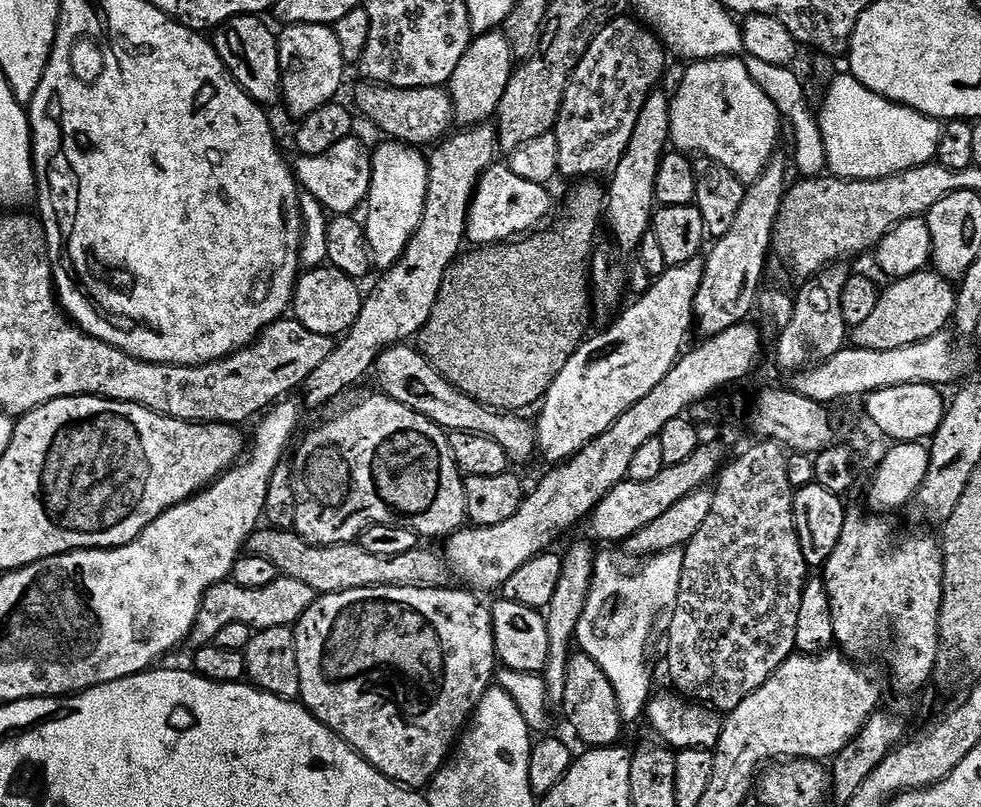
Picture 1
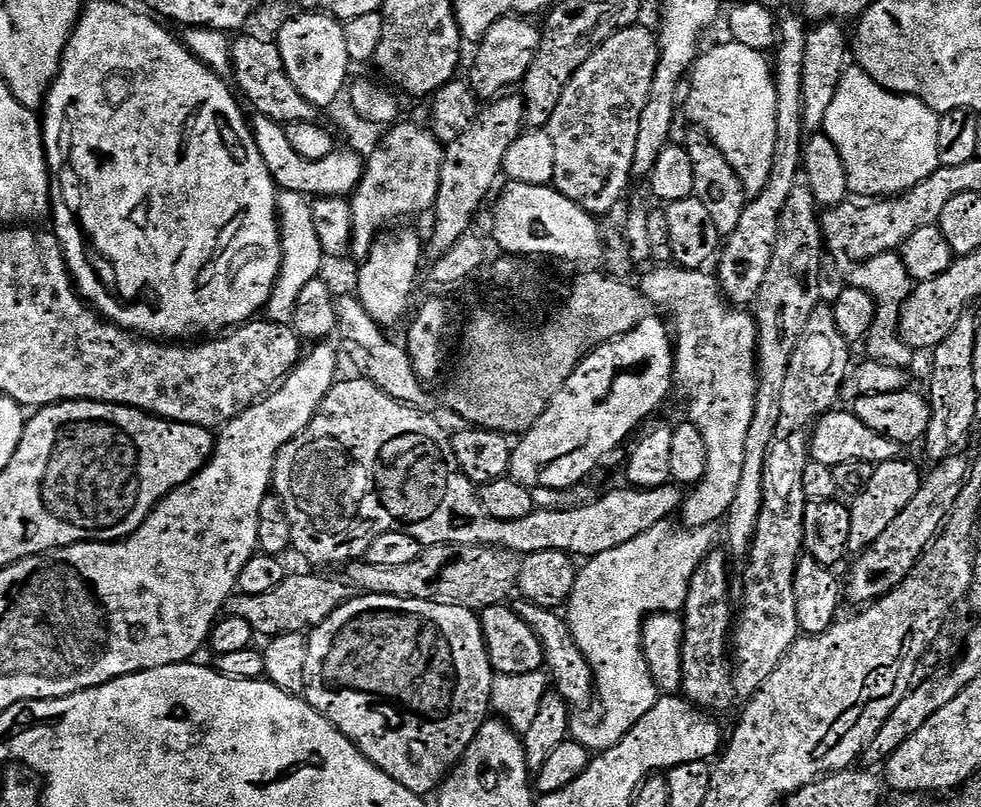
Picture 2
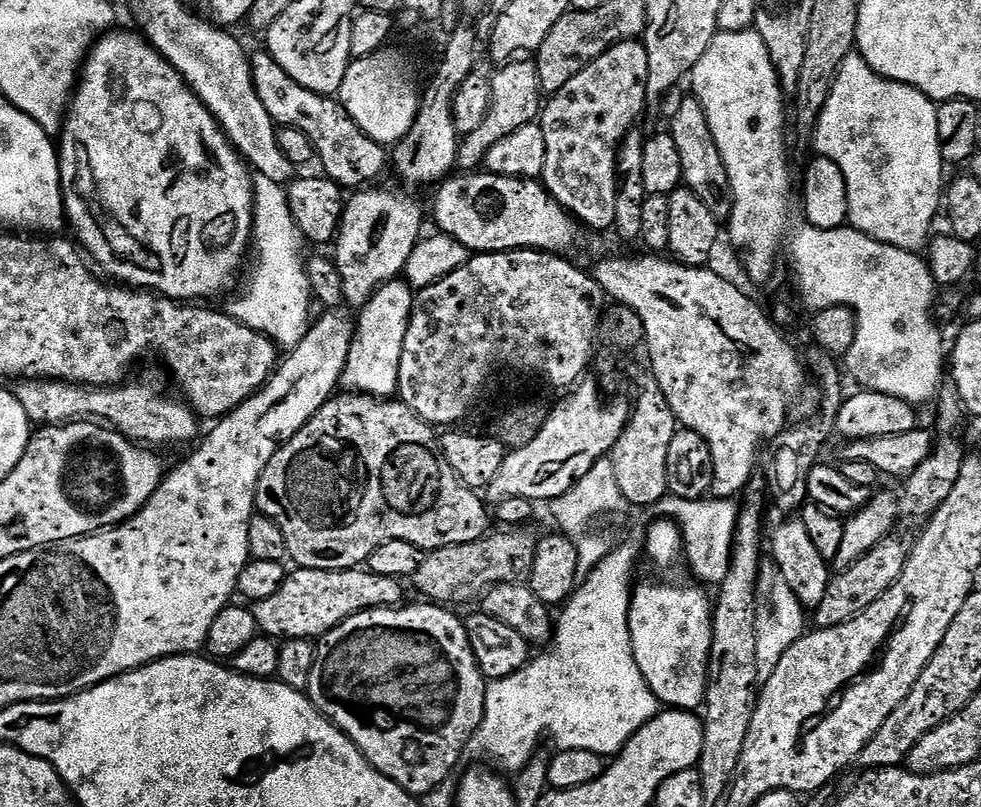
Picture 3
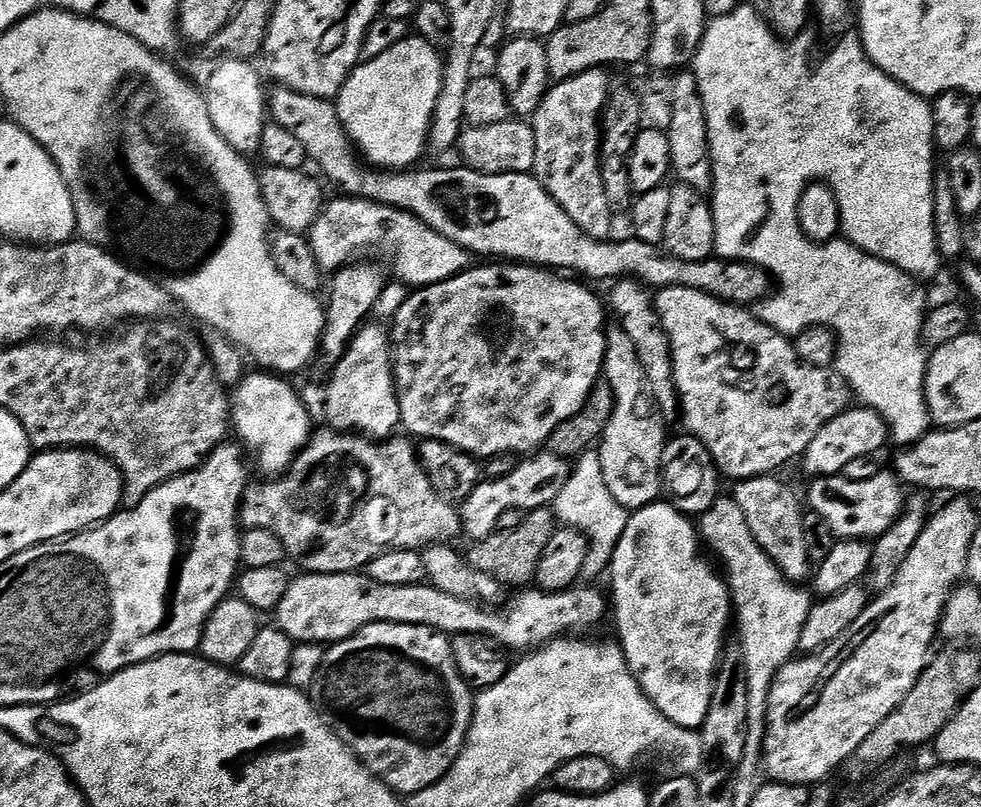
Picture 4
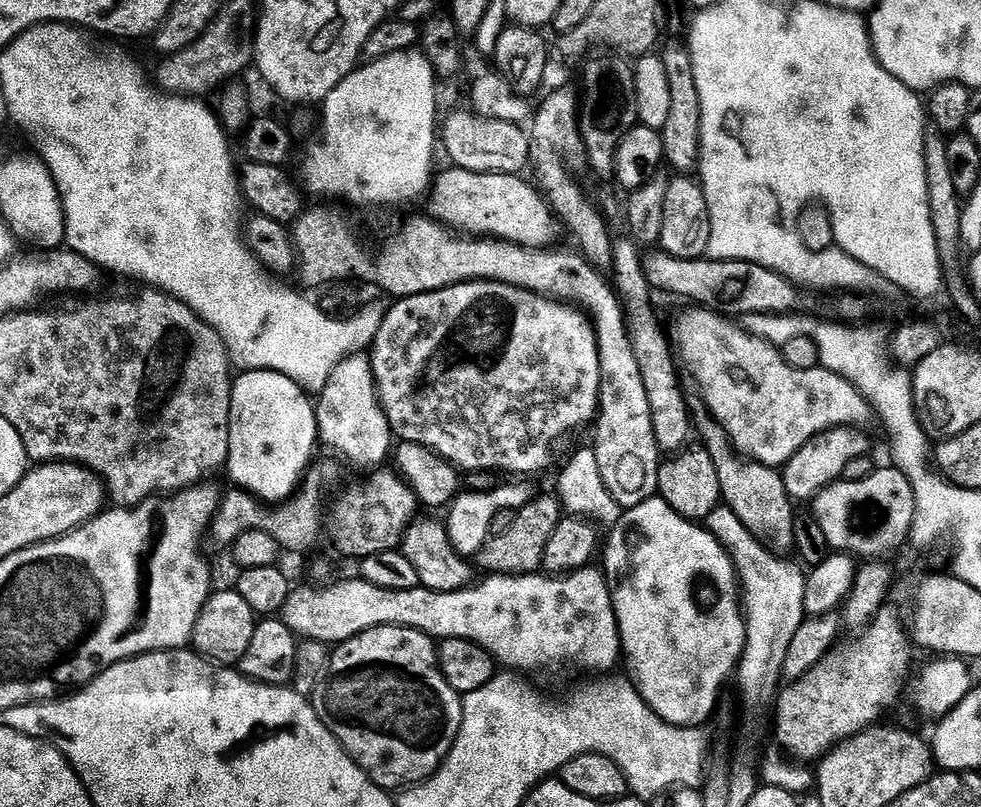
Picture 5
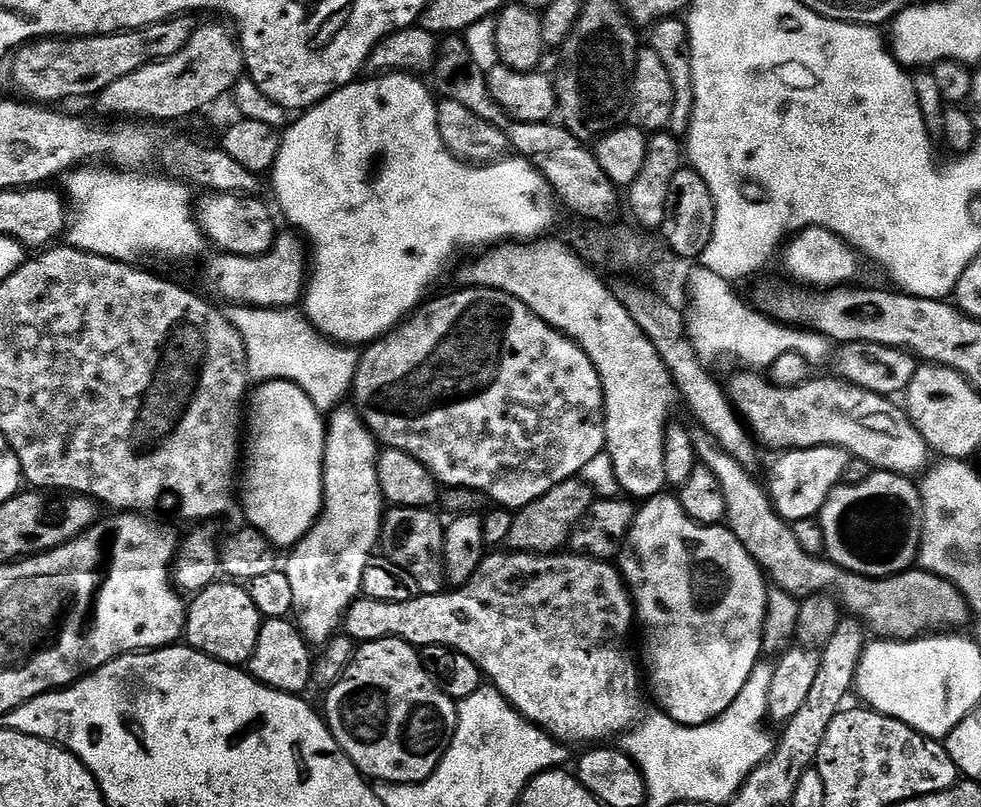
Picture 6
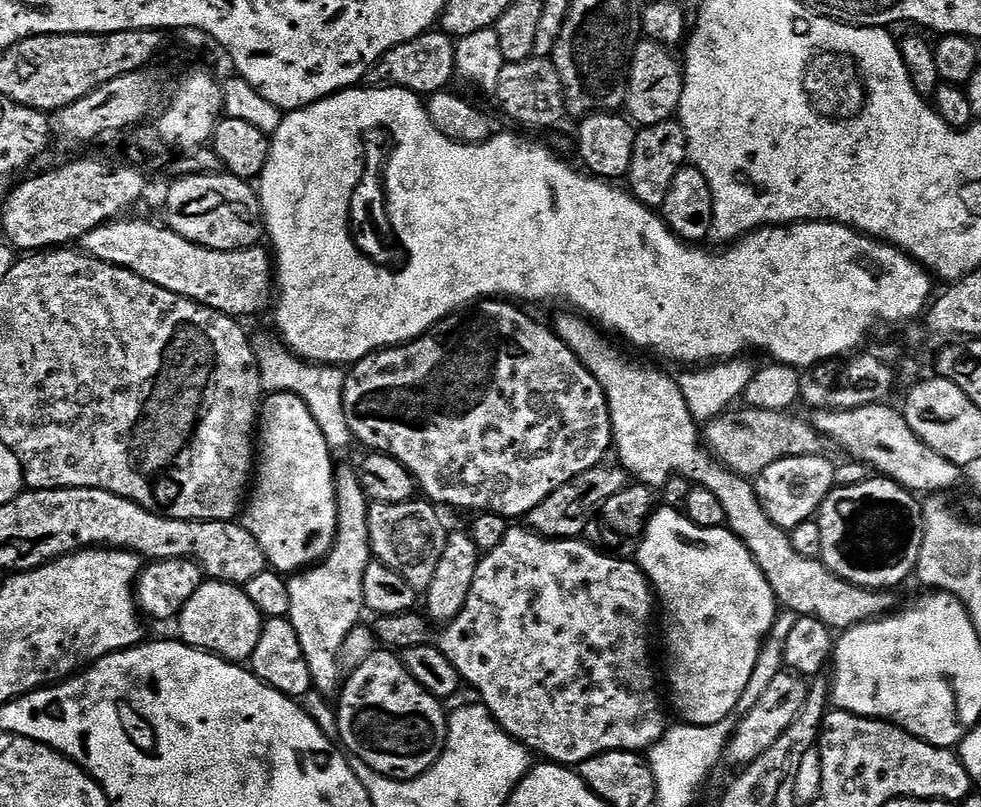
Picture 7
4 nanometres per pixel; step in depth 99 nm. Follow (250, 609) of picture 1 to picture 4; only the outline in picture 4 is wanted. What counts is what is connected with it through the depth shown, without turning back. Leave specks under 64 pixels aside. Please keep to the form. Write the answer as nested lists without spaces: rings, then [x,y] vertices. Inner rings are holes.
[[[314,572],[311,574],[300,574],[300,577],[293,579],[289,583],[286,594],[282,598],[282,602],[278,602],[274,613],[274,624],[275,627],[282,629],[289,638],[292,639],[296,644],[322,644],[325,646],[331,646],[340,640],[345,640],[353,636],[358,630],[362,630],[362,626],[370,626],[371,624],[377,624],[378,622],[390,622],[391,624],[422,624],[428,625],[431,628],[436,628],[440,632],[447,632],[449,634],[459,634],[462,632],[482,632],[487,636],[494,638],[502,642],[505,648],[509,650],[515,650],[515,648],[524,648],[523,650],[535,650],[543,648],[545,644],[548,644],[551,640],[559,640],[565,634],[588,634],[591,628],[596,628],[604,620],[604,615],[609,615],[610,604],[604,596],[599,592],[596,586],[576,586],[567,588],[565,592],[542,592],[539,590],[520,590],[515,593],[516,596],[512,601],[509,599],[508,604],[508,616],[504,612],[496,612],[495,607],[492,606],[481,606],[474,600],[467,600],[466,598],[454,598],[454,594],[442,594],[442,590],[433,588],[431,584],[425,582],[422,584],[415,584],[414,586],[382,586],[382,582],[374,582],[370,579],[367,574],[361,574],[360,572],[335,572],[334,574],[326,574],[325,572]]]

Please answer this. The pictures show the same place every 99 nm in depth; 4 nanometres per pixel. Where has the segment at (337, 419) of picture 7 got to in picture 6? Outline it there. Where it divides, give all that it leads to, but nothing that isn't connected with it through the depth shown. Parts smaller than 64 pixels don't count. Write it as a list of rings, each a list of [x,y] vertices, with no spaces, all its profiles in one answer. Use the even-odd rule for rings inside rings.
[[[232,306],[227,309],[229,322],[242,334],[248,359],[248,379],[252,382],[266,380],[289,380],[303,390],[322,414],[331,414],[349,399],[352,383],[360,365],[360,352],[355,347],[337,344],[323,336],[308,321],[303,311],[296,308],[250,308]]]

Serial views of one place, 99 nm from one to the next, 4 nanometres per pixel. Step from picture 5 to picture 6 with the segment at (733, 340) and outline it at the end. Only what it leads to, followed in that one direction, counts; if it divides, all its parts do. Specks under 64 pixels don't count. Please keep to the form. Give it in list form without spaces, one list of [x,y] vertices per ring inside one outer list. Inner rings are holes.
[[[740,370],[737,373],[737,376],[726,384],[726,391],[737,413],[742,417],[753,437],[763,447],[765,444],[768,448],[780,448],[776,450],[817,448],[818,446],[844,448],[848,451],[849,457],[870,462],[873,470],[896,472],[899,476],[909,478],[919,477],[929,467],[928,444],[908,419],[907,411],[901,405],[900,408],[896,405],[895,399],[879,396],[870,390],[862,390],[858,386],[835,378],[827,378],[828,380],[813,378],[802,386],[783,388],[773,384],[767,375],[756,370]]]

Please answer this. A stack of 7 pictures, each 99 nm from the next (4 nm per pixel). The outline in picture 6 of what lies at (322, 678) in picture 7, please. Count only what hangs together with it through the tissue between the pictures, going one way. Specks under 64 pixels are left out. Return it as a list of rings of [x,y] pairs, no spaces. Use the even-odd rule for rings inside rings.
[[[341,406],[327,417],[324,437],[324,509],[316,519],[316,525],[287,553],[288,561],[282,564],[286,578],[290,578],[290,590],[294,593],[294,623],[309,645],[323,646],[328,639],[337,635],[348,608],[361,595],[366,566],[381,543],[386,501],[378,482],[376,460],[380,454],[376,437],[364,424],[355,407]]]

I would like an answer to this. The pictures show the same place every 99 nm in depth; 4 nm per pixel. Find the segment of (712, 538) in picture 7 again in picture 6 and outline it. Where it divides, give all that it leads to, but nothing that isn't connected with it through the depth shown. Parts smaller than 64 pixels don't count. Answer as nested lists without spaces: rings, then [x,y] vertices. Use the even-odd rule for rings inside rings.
[[[672,494],[649,496],[639,505],[634,522],[630,526],[630,534],[626,538],[624,547],[620,550],[618,567],[629,592],[632,593],[634,616],[638,621],[639,631],[640,628],[644,631],[644,660],[642,656],[642,664],[646,669],[647,691],[649,688],[652,691],[653,698],[660,703],[657,704],[659,711],[663,712],[665,716],[674,718],[674,722],[686,726],[702,726],[710,723],[712,719],[718,718],[734,702],[734,698],[740,694],[740,691],[746,685],[746,680],[750,678],[751,671],[762,660],[762,653],[765,651],[764,620],[768,618],[770,588],[766,583],[764,573],[754,562],[754,558],[750,558],[750,554],[744,549],[742,542],[738,542],[738,538],[734,538],[734,534],[728,527],[694,523],[682,510],[679,499],[675,495],[668,495]]]

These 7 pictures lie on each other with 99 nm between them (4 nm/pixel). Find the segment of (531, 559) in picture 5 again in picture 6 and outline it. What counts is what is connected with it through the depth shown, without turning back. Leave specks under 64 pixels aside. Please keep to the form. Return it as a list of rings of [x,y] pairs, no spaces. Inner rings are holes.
[[[583,478],[563,480],[554,485],[542,498],[530,502],[526,507],[519,509],[514,515],[514,526],[510,526],[507,547],[514,552],[535,552],[537,554],[556,554],[560,548],[572,539],[574,526],[590,510],[594,499],[594,491]]]

